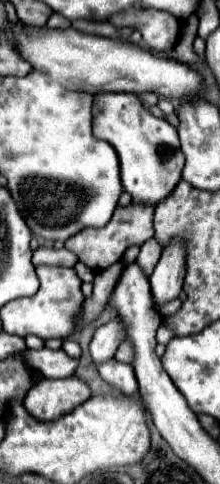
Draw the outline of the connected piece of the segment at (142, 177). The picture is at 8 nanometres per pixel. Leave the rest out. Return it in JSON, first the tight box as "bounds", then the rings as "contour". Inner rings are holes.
{"bounds":[93,94,183,204],"contour":[[[95,94],[93,100],[93,136],[109,142],[121,162],[121,182],[133,200],[157,204],[181,180],[183,152],[179,148],[177,130],[163,118],[155,118],[135,94]]]}

